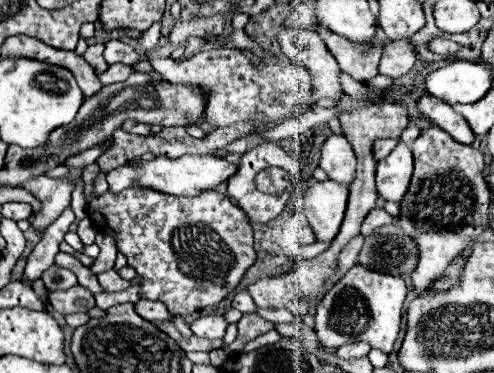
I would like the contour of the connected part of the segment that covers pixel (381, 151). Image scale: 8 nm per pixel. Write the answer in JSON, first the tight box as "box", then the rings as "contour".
{"box":[374,138,398,160],"contour":[[[392,138],[376,140],[376,144],[374,144],[374,156],[376,156],[376,160],[386,158],[392,152],[392,148],[396,148],[396,144],[398,144],[398,140],[392,140]]]}

